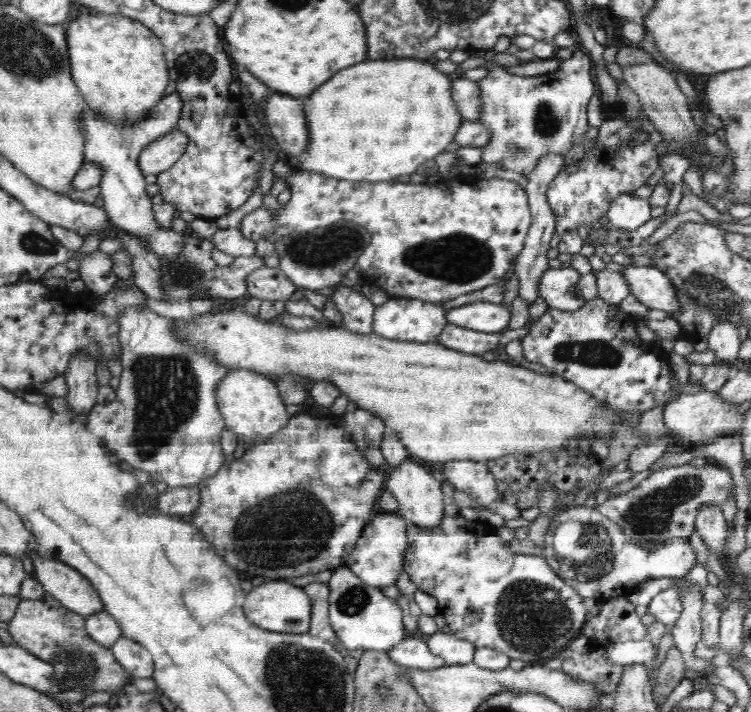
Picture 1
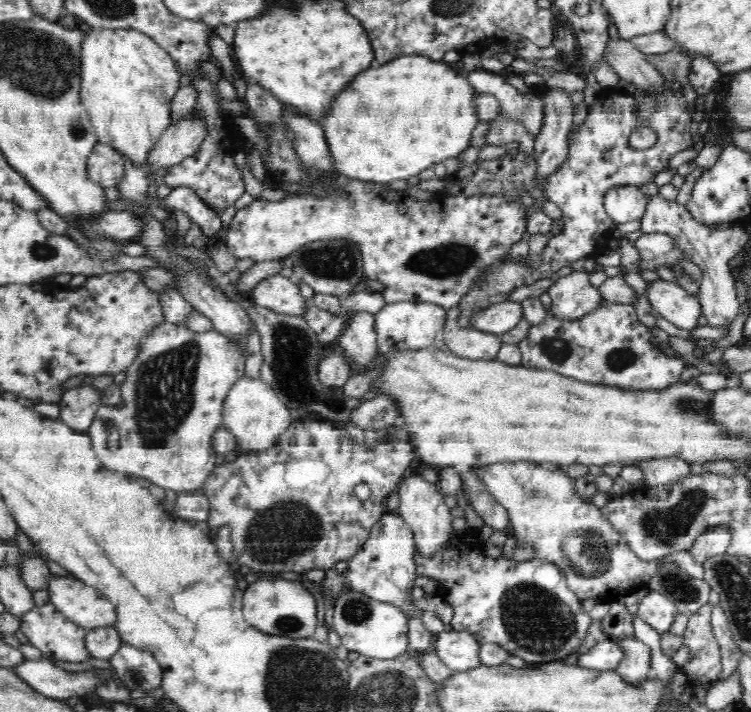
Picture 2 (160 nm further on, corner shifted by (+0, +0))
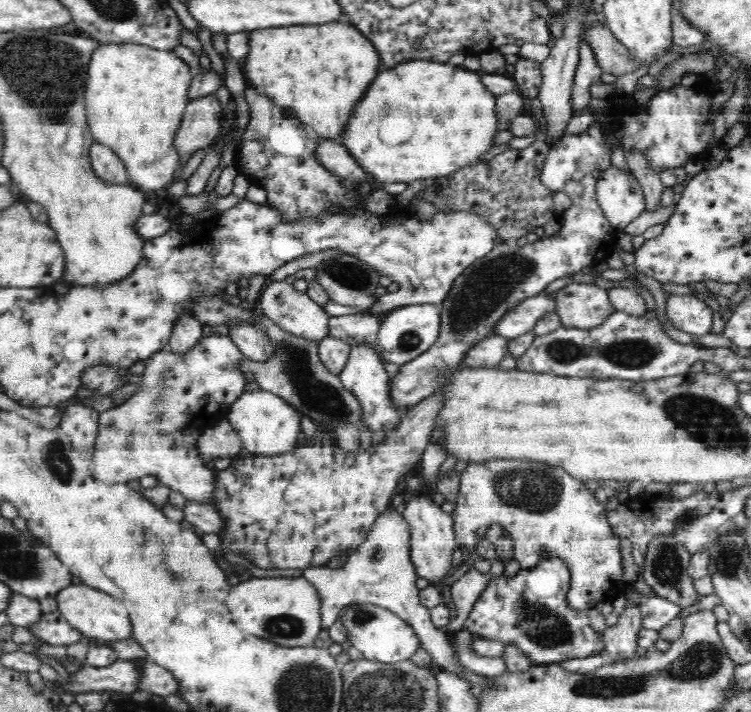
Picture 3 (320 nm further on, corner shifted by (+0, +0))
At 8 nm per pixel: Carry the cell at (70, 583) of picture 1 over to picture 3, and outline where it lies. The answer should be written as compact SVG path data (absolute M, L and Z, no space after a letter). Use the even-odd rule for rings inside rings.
M69 585L56 594L56 602L59 613L84 636L96 638L102 641L122 642L132 638L132 623L124 603L113 596L87 585Z

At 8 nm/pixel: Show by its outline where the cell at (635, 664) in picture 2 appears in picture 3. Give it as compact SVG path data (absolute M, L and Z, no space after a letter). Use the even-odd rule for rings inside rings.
M625 602L625 609L619 614L615 625L606 627L601 642L606 652L616 661L637 656L637 636L642 630L640 604Z

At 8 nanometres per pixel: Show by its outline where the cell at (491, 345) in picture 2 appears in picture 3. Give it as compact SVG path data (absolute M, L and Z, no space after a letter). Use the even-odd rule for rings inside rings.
M499 335L483 339L469 351L463 365L472 369L497 367L509 353L508 342L506 337Z

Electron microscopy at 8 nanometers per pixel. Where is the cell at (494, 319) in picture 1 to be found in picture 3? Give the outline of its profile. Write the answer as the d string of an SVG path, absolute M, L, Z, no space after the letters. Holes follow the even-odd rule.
M544 292L525 299L516 309L505 314L497 322L494 332L508 340L516 339L519 335L534 331L542 318L556 313L556 302L550 294Z

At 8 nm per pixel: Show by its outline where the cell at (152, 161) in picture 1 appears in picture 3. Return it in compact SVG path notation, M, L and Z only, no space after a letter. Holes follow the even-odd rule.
M215 94L192 99L186 106L173 146L187 161L196 150L208 149L218 138L223 118L222 104Z

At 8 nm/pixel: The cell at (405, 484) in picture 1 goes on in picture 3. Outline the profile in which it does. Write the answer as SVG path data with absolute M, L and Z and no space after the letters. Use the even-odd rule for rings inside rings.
M426 496L412 498L410 502L407 502L403 515L410 524L410 554L415 565L416 574L420 578L426 578L429 582L440 580L452 568L452 553L456 549L455 528L453 527L451 515L444 512L444 510L440 510L440 506L436 506Z

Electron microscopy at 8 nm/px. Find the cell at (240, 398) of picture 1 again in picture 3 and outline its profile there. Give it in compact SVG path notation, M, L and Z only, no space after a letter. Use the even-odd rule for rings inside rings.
M259 388L255 391L242 392L229 407L229 423L240 438L243 453L249 455L274 456L291 452L297 448L301 436L301 414L283 398Z

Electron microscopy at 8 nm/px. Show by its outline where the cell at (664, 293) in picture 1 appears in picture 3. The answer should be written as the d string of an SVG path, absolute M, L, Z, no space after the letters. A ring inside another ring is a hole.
M673 295L667 300L666 313L673 326L692 336L712 333L713 311L701 295Z

